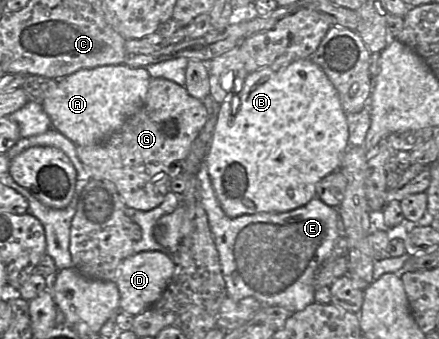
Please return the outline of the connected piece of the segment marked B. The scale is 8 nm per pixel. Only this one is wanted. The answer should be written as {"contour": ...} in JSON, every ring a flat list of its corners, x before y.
{"contour":[[302,59,278,71,262,69,248,74,238,94,227,93,218,112,207,167,221,207,230,218,259,212,282,213,315,198,317,183,339,170,348,147,346,113,336,88,317,64]]}

